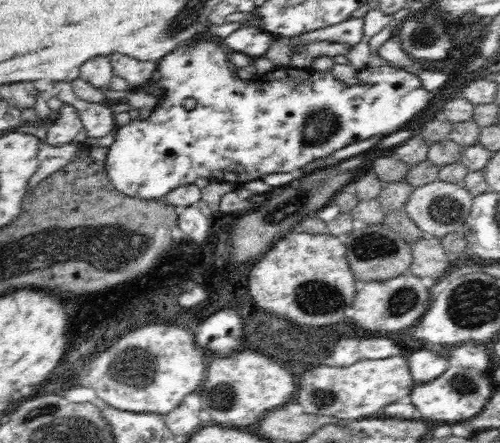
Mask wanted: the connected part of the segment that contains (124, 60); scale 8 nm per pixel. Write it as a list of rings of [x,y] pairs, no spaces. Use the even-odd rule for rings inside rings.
[[[121,53],[107,55],[113,69],[113,75],[123,77],[132,89],[144,88],[156,76],[157,63],[152,61],[138,61],[133,57]]]

